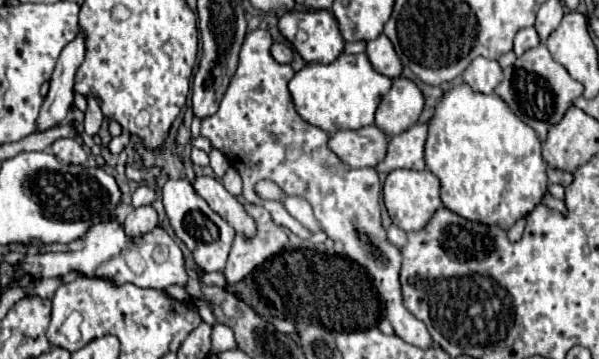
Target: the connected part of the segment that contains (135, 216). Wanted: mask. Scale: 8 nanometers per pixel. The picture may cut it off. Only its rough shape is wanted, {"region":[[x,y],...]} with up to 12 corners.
{"region":[[139,206],[127,214],[127,236],[151,232],[157,226],[153,206]]}

